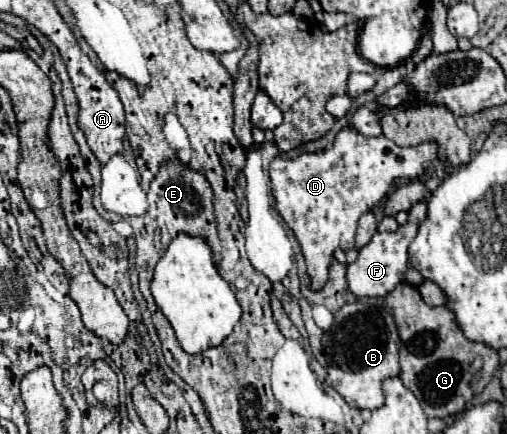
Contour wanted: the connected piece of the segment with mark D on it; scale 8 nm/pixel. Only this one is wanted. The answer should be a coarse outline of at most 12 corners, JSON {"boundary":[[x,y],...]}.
{"boundary":[[342,129],[332,149],[276,157],[276,211],[312,289],[394,179],[418,179],[436,143]]}

